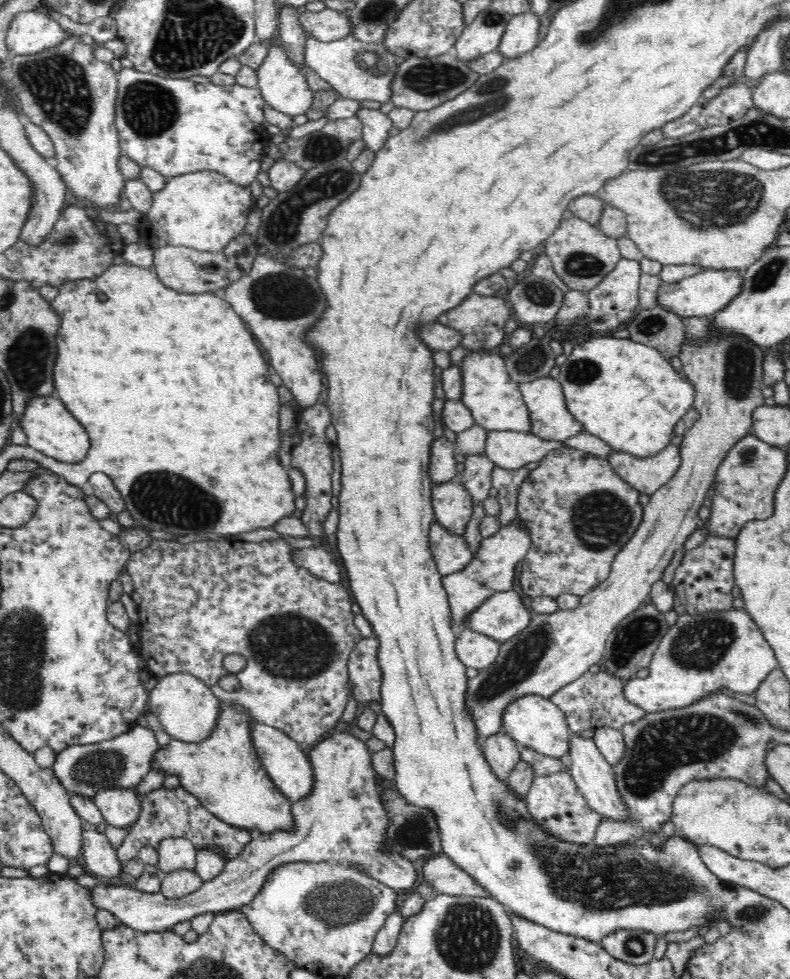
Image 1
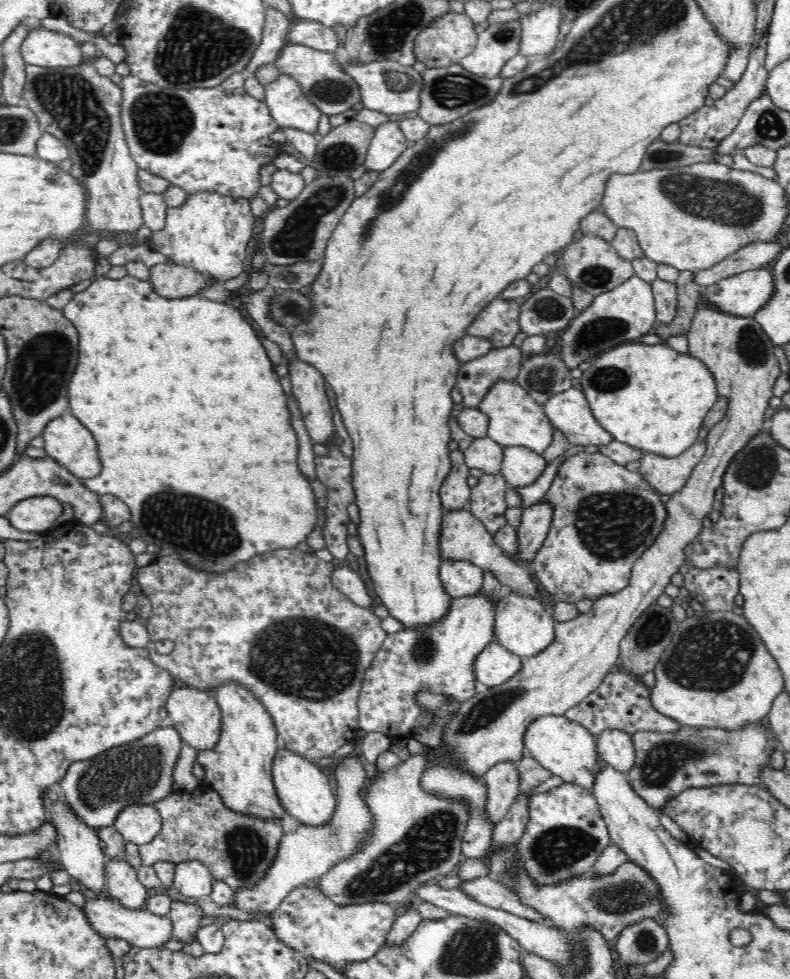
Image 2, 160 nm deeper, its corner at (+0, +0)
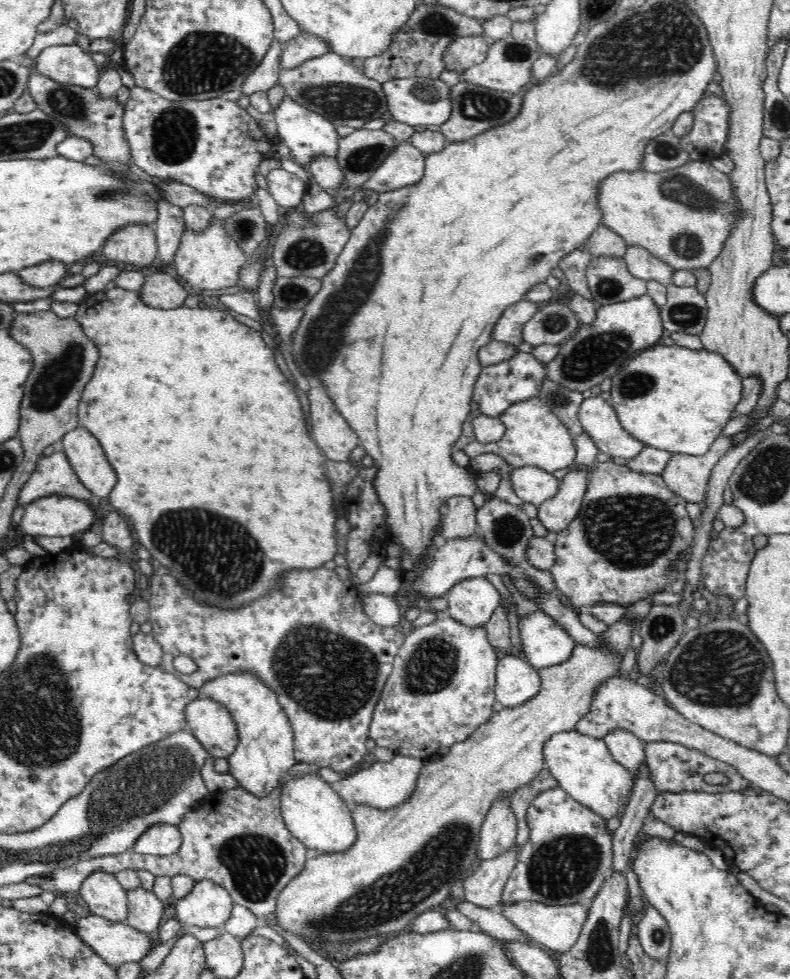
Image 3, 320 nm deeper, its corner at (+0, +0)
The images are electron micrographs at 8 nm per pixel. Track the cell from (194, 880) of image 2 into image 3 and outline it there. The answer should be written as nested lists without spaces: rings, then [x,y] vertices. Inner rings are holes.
[[[210,880],[196,881],[192,889],[189,896],[173,901],[176,909],[175,919],[186,928],[224,929],[224,922],[230,918],[232,908],[235,906],[230,894]]]

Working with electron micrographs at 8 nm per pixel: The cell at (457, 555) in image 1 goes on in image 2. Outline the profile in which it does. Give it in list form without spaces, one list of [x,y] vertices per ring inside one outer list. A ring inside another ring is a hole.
[[[442,557],[439,579],[452,597],[471,595],[482,588],[482,569],[465,559]]]

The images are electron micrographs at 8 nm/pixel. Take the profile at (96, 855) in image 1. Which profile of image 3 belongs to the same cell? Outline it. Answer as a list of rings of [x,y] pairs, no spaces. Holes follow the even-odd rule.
[[[142,886],[132,889],[132,891],[127,891],[129,914],[126,923],[133,925],[134,928],[152,933],[156,937],[166,904],[162,903],[153,892],[146,891]]]

